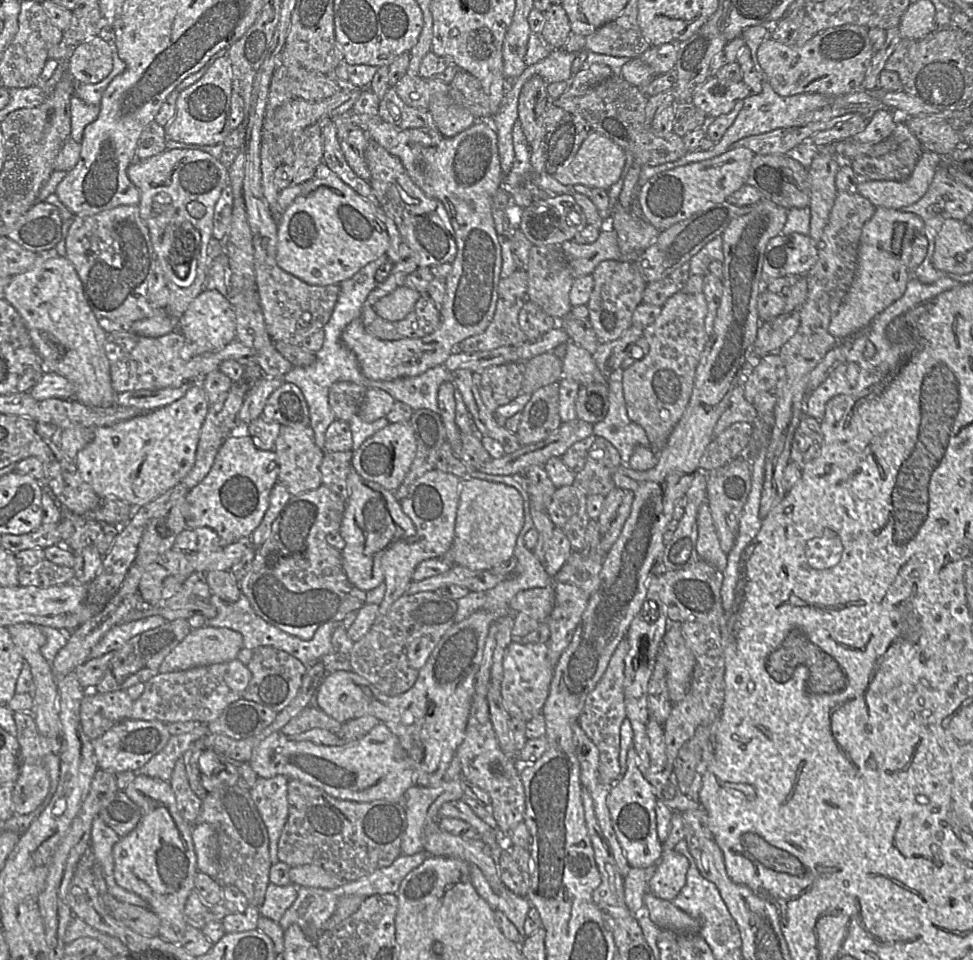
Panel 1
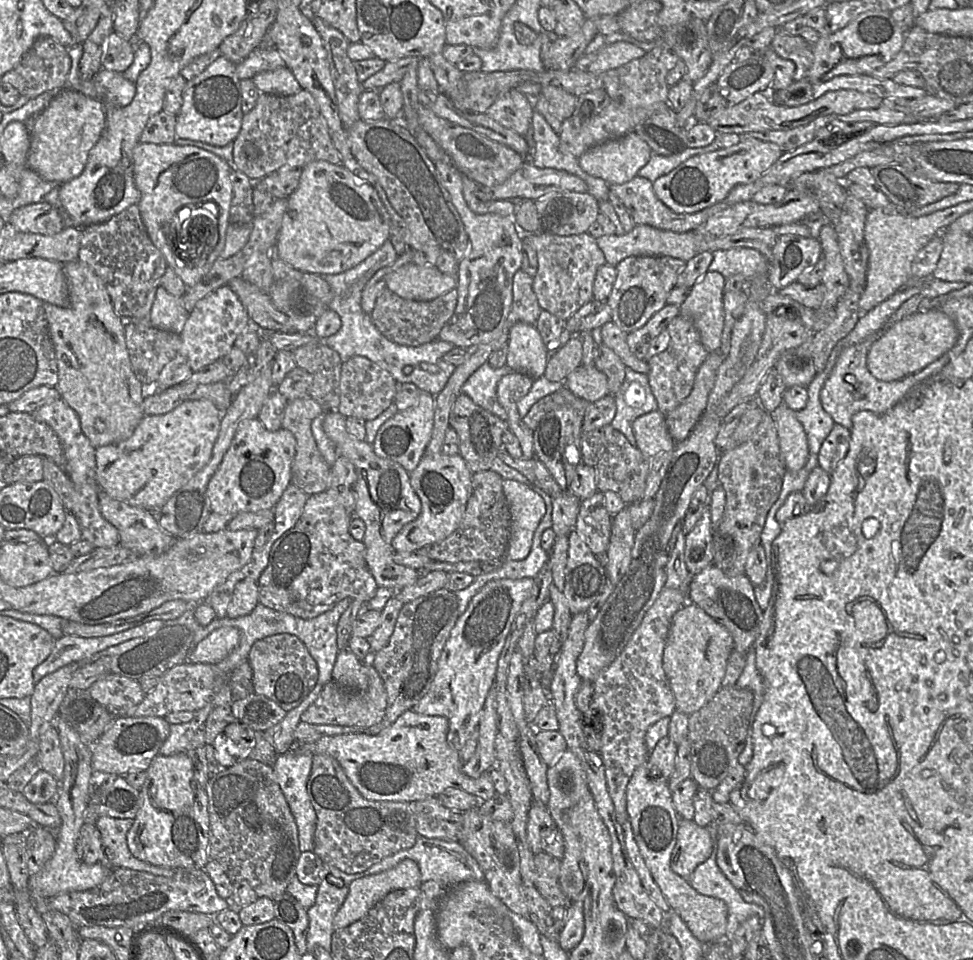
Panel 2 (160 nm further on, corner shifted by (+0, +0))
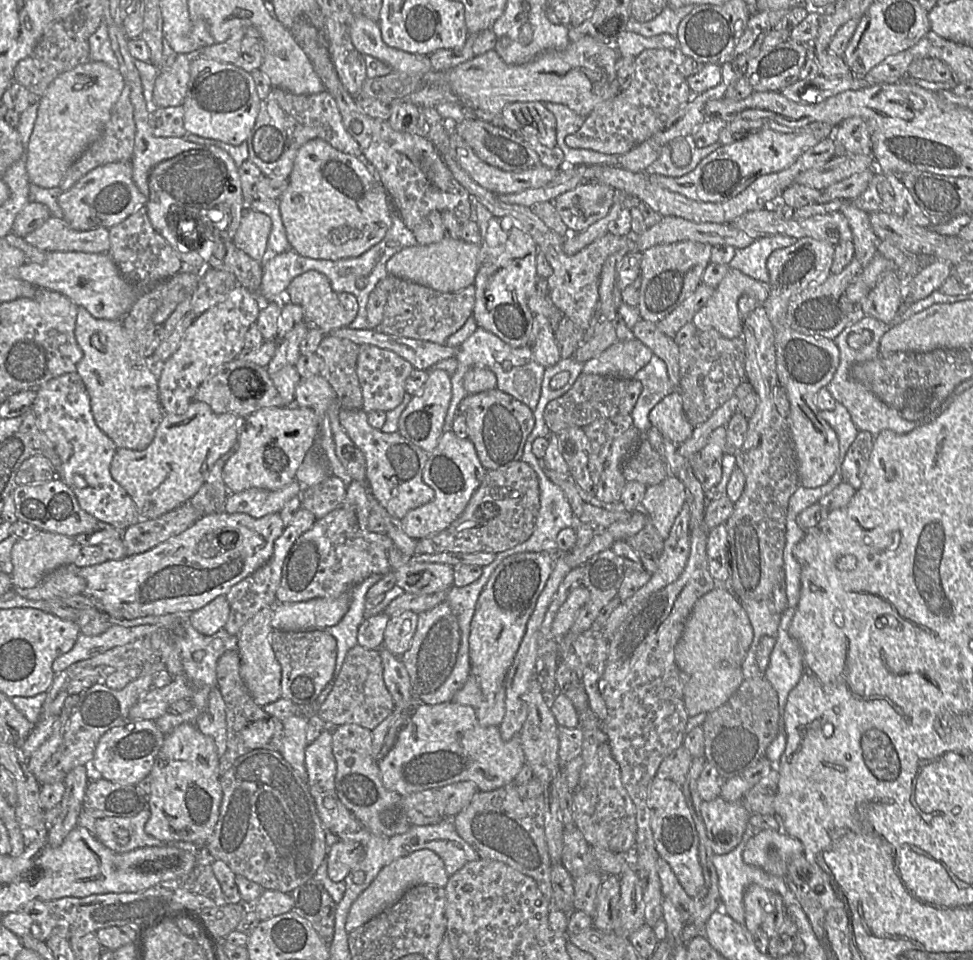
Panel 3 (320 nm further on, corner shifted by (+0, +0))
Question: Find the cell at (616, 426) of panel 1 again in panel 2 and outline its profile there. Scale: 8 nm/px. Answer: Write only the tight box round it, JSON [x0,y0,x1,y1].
[610,368,657,445]

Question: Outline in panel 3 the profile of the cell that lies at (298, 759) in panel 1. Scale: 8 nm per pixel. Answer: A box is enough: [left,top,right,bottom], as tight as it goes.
[378,701,524,796]

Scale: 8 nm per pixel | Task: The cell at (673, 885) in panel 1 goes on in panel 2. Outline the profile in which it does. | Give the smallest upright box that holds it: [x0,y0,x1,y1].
[670,819,713,879]

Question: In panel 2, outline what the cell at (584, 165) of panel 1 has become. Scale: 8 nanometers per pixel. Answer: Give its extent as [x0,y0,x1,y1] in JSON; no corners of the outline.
[578,133,651,185]

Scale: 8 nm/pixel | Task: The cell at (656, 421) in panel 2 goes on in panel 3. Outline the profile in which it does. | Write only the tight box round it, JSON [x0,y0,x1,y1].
[649,390,694,445]

